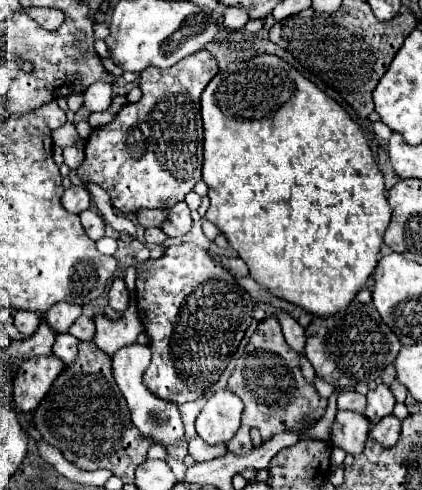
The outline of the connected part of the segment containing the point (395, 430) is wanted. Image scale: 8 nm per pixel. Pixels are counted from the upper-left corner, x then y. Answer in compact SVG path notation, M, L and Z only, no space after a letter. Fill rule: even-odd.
M389 414L379 424L371 426L369 438L375 440L375 442L379 442L385 448L391 448L391 446L395 446L397 438L399 438L399 432L401 432L401 422L395 416Z

